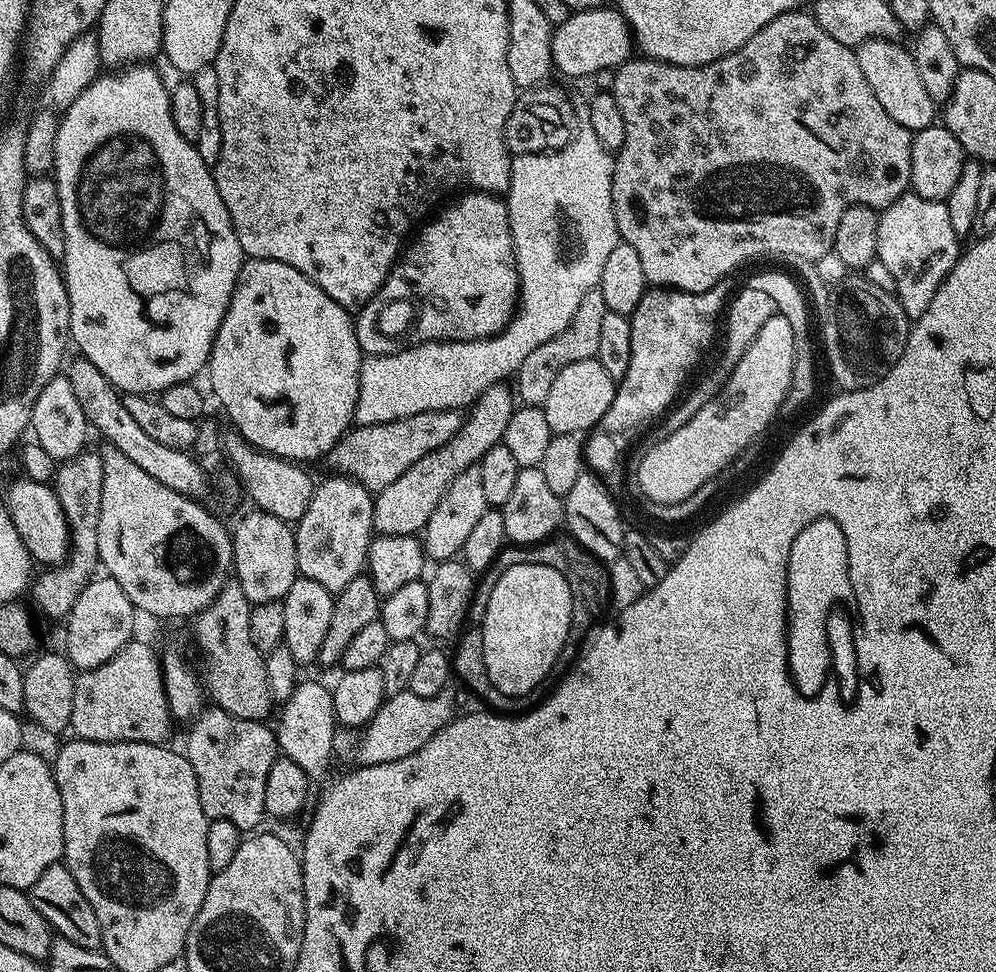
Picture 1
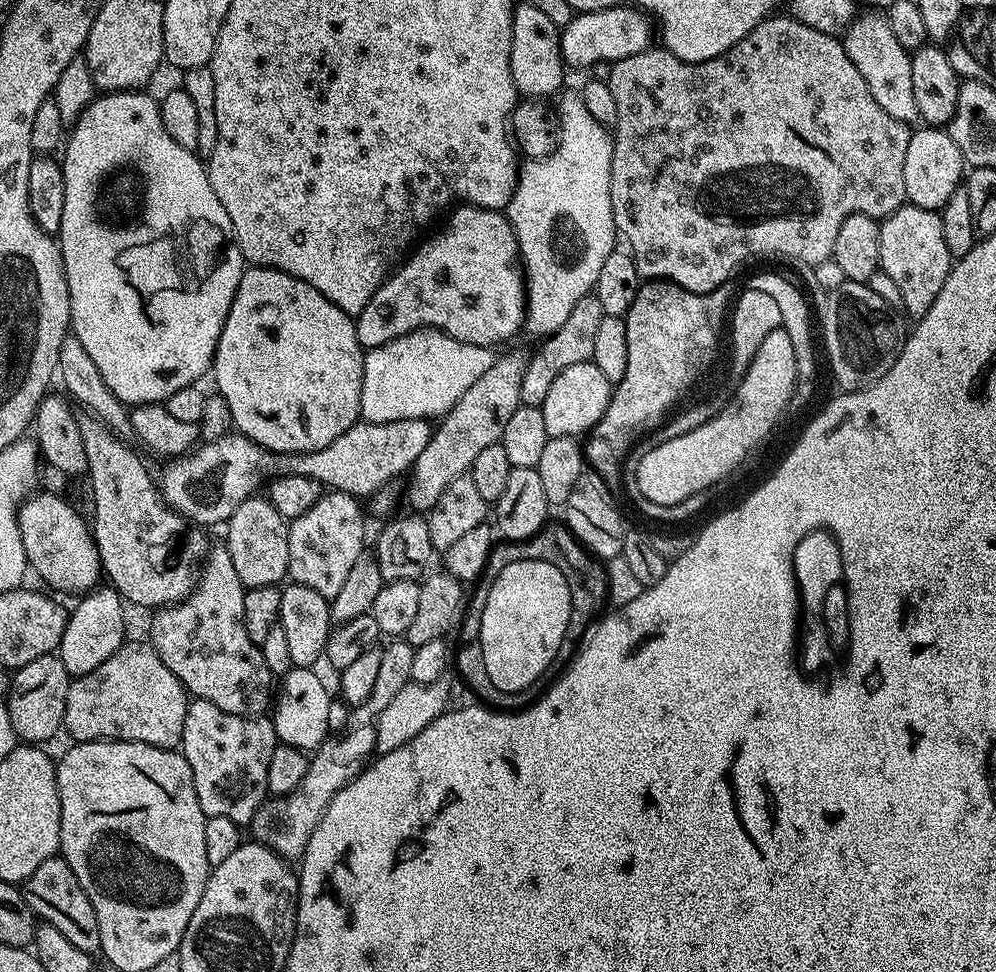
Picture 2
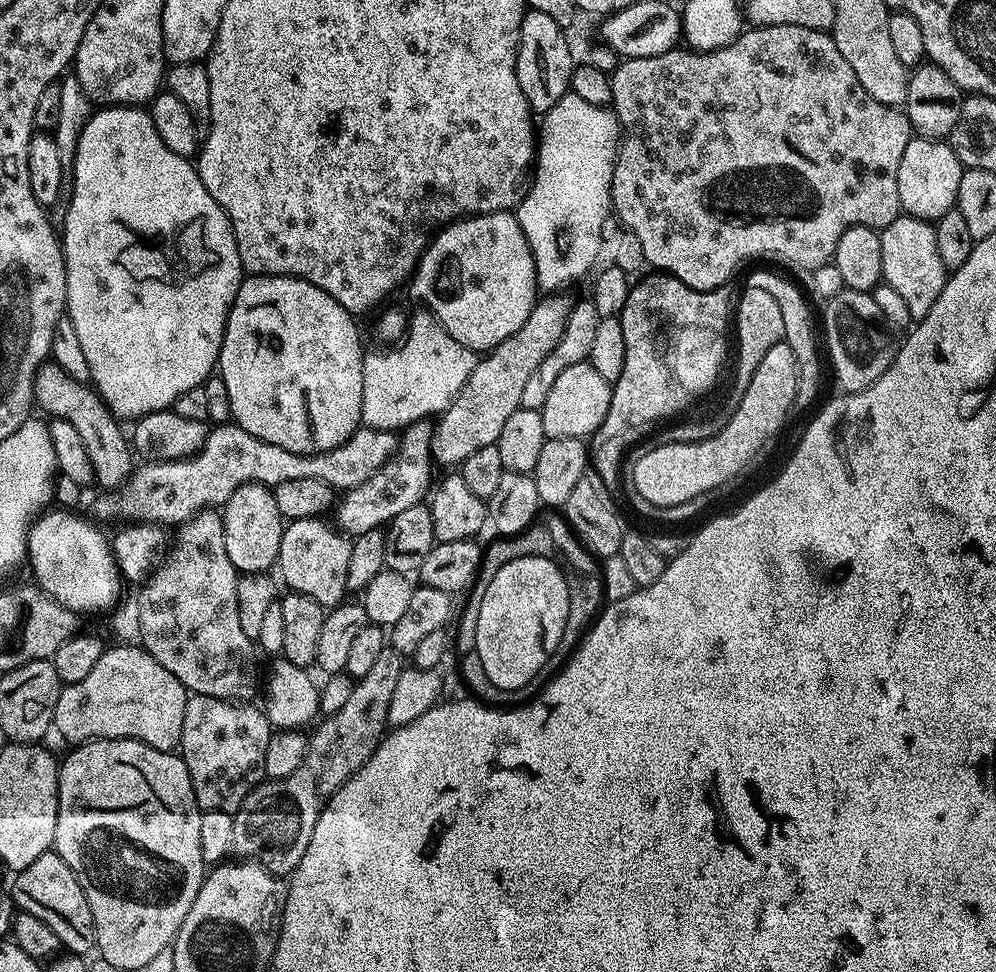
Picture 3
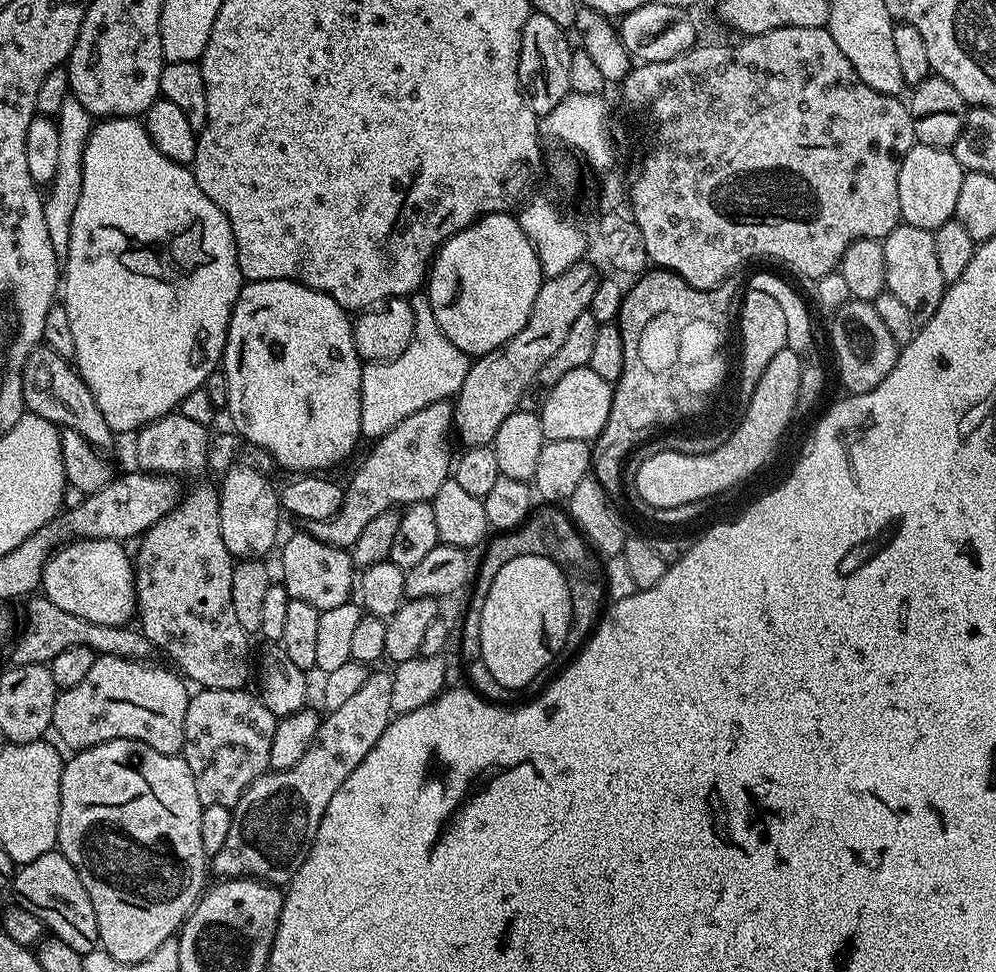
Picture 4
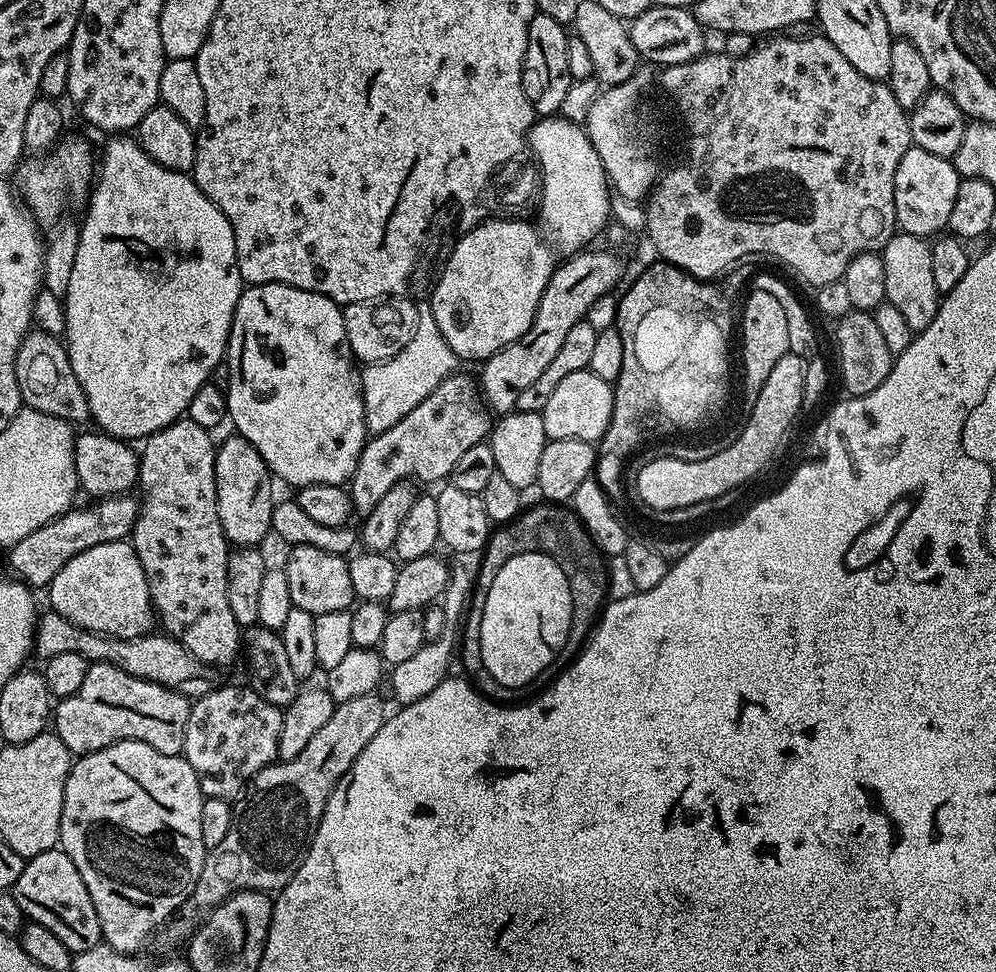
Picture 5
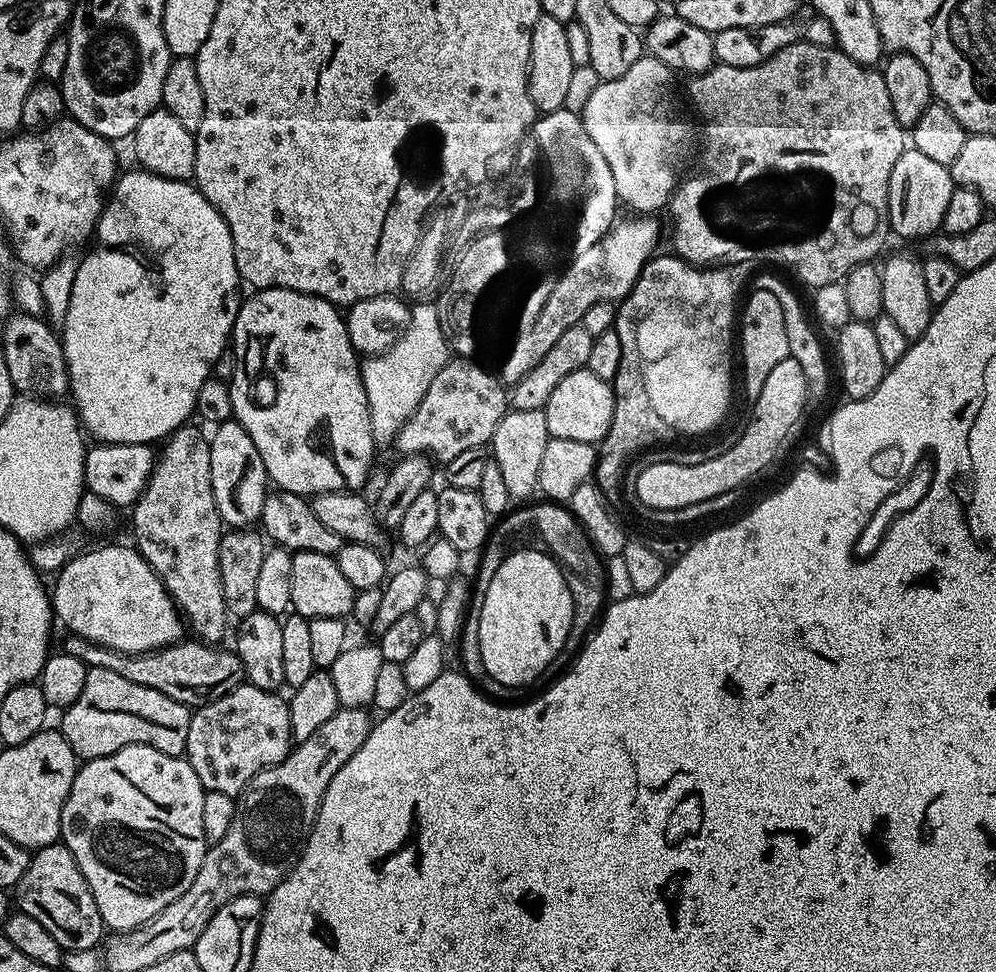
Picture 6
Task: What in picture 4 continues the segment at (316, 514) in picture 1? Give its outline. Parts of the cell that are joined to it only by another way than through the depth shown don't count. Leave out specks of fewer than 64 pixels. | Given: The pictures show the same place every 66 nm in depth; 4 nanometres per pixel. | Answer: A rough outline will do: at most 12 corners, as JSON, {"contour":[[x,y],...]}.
{"contour":[[311,531],[279,549],[289,597],[319,612],[349,603],[351,551]]}

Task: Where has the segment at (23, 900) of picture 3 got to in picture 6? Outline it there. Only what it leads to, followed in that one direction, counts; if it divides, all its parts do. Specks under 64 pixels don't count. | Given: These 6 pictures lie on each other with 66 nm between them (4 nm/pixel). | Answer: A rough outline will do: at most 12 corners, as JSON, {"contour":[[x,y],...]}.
{"contour":[[63,842],[29,859],[14,900],[65,953],[105,939]]}

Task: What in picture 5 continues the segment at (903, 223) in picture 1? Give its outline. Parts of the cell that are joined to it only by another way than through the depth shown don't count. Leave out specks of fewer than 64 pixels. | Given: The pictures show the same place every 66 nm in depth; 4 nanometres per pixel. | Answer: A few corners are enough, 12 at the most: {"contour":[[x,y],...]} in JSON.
{"contour":[[901,231],[882,249],[884,299],[914,334],[940,309],[931,243]]}

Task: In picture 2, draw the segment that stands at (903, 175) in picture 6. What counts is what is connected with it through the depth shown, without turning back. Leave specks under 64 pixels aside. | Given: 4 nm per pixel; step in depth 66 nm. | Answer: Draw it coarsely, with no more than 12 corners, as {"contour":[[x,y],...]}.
{"contour":[[940,126],[906,146],[907,203],[946,206],[966,176],[962,150]]}

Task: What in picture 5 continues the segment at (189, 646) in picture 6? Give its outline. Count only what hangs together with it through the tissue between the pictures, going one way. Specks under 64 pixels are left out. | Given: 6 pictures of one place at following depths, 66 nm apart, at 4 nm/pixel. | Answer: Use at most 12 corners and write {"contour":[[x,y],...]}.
{"contour":[[45,611],[35,655],[82,654],[184,696],[217,687],[167,634],[107,636]]}

